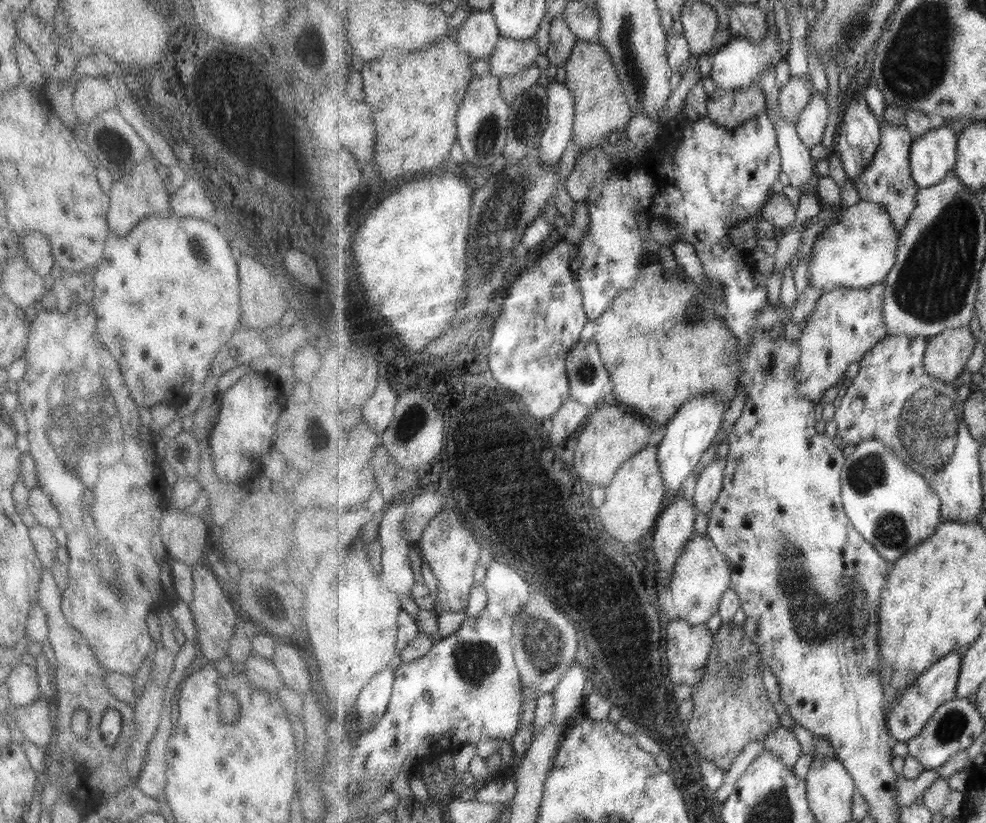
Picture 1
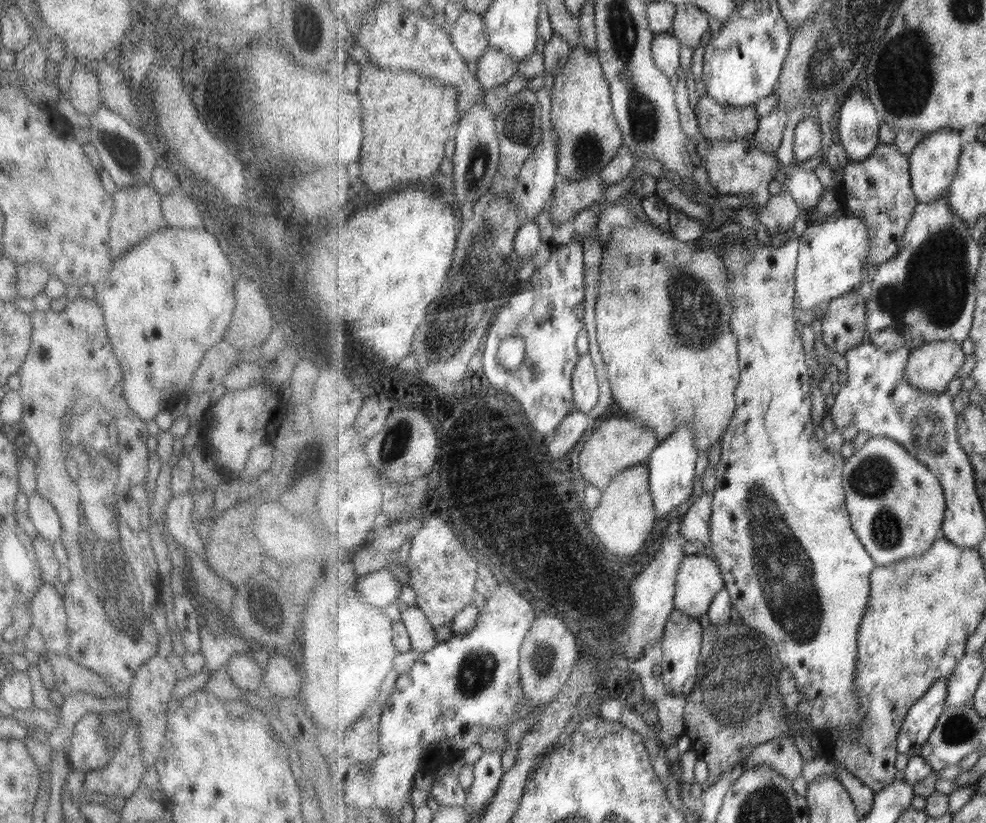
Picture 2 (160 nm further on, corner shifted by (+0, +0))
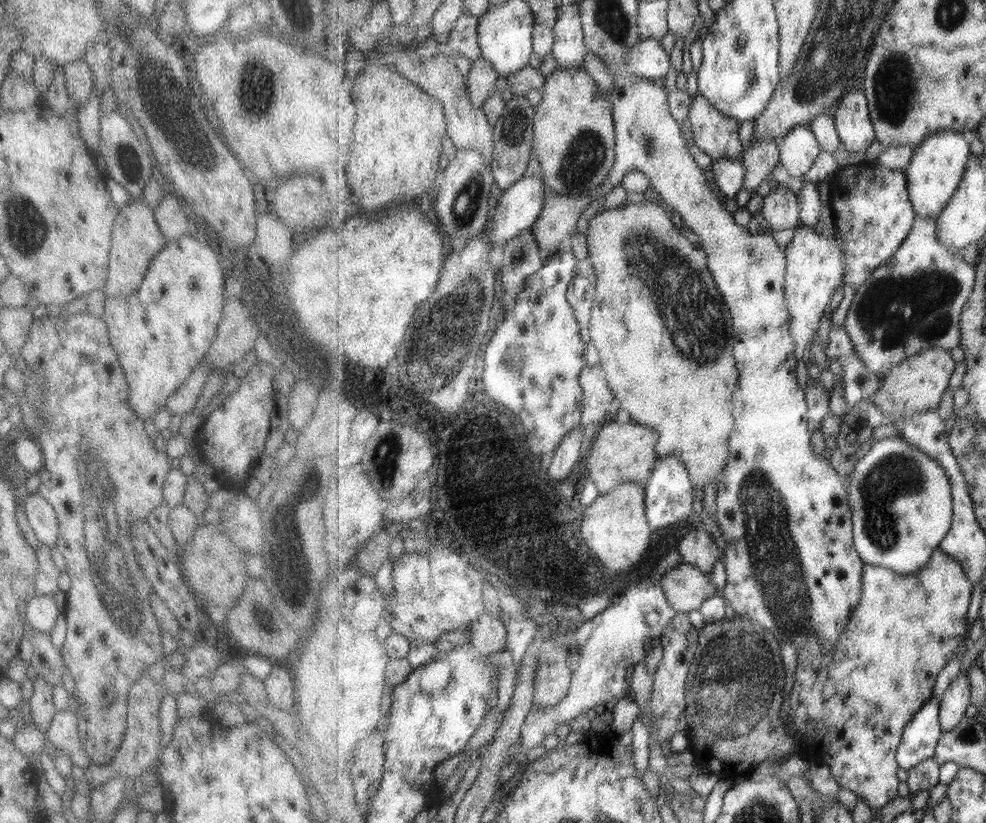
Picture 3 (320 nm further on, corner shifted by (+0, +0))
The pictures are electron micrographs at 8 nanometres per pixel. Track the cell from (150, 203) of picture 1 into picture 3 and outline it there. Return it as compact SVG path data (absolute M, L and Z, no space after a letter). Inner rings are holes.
M132 198L117 210L106 264L105 286L101 289L105 297L117 297L117 295L129 297L129 293L133 293L139 286L147 265L164 247L164 243L164 238L153 219L153 210L142 199Z

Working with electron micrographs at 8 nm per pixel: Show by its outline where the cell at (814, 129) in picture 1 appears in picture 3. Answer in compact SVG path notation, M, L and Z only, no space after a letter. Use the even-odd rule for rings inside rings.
M810 125L792 128L780 143L780 162L792 178L803 179L822 152Z

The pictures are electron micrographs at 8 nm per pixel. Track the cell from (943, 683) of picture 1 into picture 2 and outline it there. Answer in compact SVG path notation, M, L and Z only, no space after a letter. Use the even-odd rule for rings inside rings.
M949 678L939 680L907 713L898 734L898 752L907 758L921 755L947 706Z

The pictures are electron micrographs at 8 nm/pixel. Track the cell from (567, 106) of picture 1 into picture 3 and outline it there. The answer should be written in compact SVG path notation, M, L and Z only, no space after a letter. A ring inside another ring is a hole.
M543 172L536 173L533 176L525 176L519 183L512 185L509 189L502 192L498 205L493 210L493 217L489 220L486 227L493 246L504 247L506 243L513 240L516 236L532 229L535 222L539 220L541 212L543 212L545 193L548 193L548 190L545 187Z

